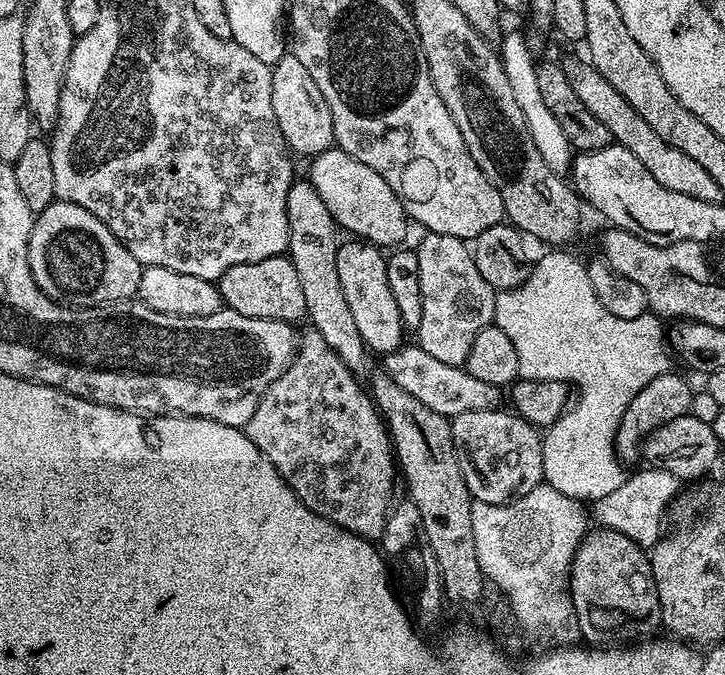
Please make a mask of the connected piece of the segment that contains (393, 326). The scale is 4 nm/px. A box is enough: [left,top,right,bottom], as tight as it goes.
[338,238,406,354]

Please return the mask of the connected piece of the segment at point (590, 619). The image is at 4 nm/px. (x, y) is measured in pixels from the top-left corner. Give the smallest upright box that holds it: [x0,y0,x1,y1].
[568,527,661,646]

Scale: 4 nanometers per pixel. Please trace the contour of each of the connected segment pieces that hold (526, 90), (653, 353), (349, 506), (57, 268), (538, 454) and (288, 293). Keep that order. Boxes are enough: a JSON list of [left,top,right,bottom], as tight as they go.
[[498,31,574,177],[495,250,670,410],[246,330,398,542],[28,200,142,308],[451,410,544,504],[218,255,306,321]]

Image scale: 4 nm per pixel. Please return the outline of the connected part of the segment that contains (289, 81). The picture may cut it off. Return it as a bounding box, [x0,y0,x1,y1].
[271,54,334,158]

